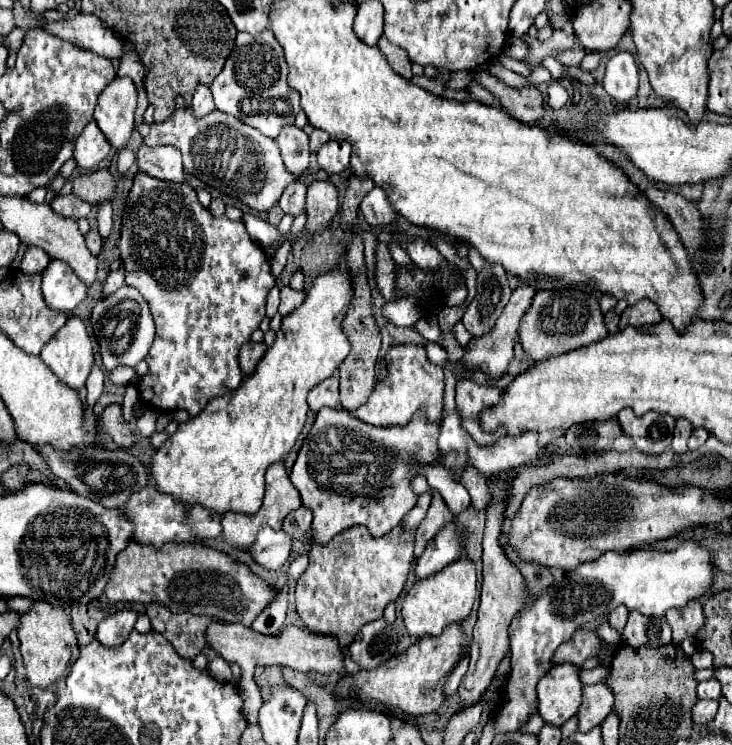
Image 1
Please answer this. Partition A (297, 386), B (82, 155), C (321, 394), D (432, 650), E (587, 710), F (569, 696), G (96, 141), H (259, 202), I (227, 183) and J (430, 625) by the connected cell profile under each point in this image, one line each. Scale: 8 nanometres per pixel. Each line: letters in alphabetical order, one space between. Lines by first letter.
A
B G
C
D
E
F
H I
J

